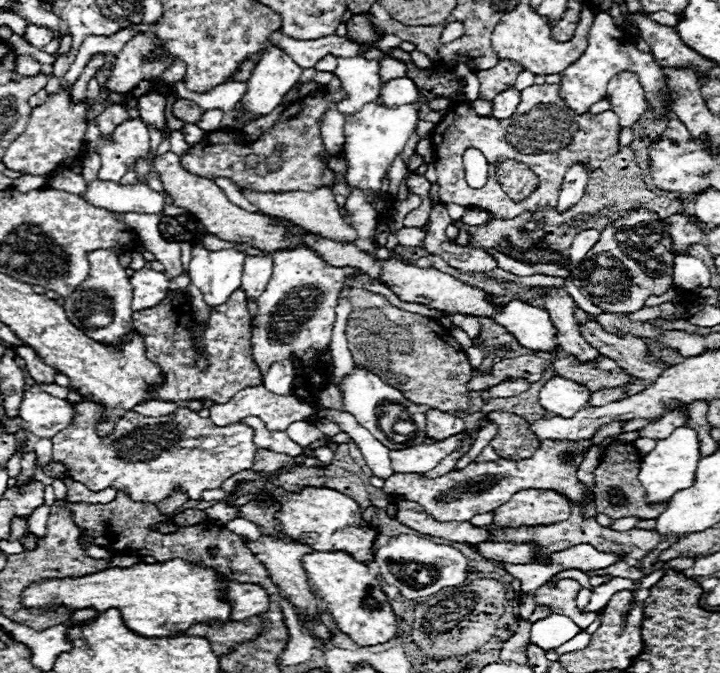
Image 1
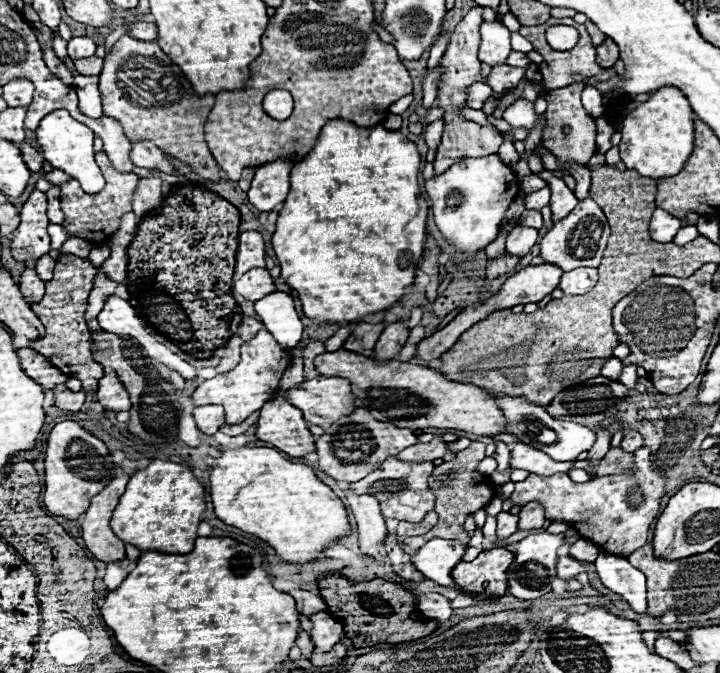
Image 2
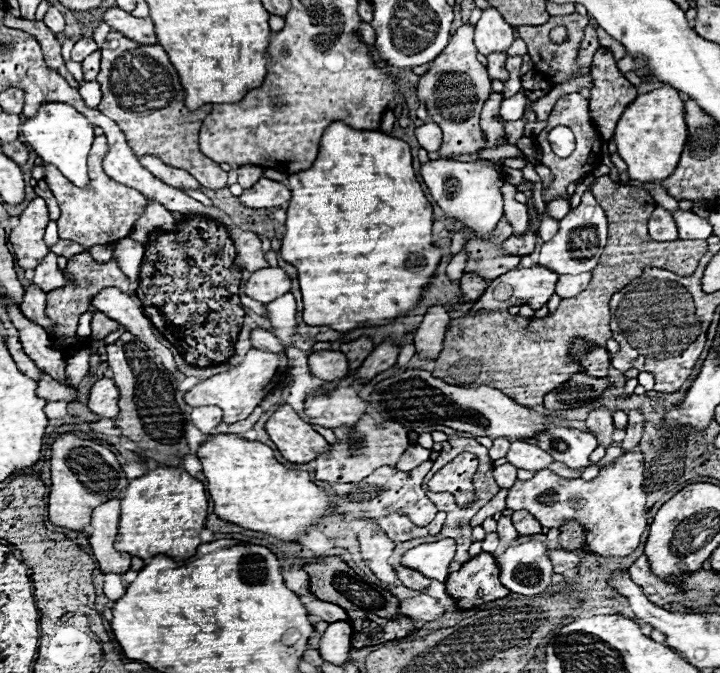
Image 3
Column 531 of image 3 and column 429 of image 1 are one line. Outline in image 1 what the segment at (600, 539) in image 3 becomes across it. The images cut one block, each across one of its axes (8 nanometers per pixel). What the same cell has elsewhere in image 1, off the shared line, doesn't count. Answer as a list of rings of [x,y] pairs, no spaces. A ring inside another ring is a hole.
[[[544,440],[532,458],[524,460],[504,460],[498,458],[494,462],[472,462],[464,470],[452,470],[440,478],[420,478],[418,474],[392,474],[386,482],[382,492],[384,494],[402,494],[406,500],[418,502],[428,514],[432,514],[440,522],[468,522],[476,514],[492,512],[500,504],[508,502],[512,494],[520,490],[556,490],[568,496],[572,504],[582,500],[584,486],[576,478],[576,470],[582,462],[582,450],[592,444],[592,440],[568,442],[568,440]],[[572,448],[576,452],[574,464],[564,464],[560,460],[560,452]]]

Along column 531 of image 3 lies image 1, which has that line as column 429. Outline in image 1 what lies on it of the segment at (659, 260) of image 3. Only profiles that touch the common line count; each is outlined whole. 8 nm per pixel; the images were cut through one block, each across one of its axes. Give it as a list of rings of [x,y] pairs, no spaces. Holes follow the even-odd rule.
[[[364,288],[350,290],[352,314],[346,326],[346,338],[356,364],[366,364],[388,384],[404,392],[414,404],[426,404],[442,412],[460,414],[470,408],[470,390],[466,386],[472,366],[462,346],[452,338],[450,330],[432,318],[412,314],[392,306],[384,296]]]

